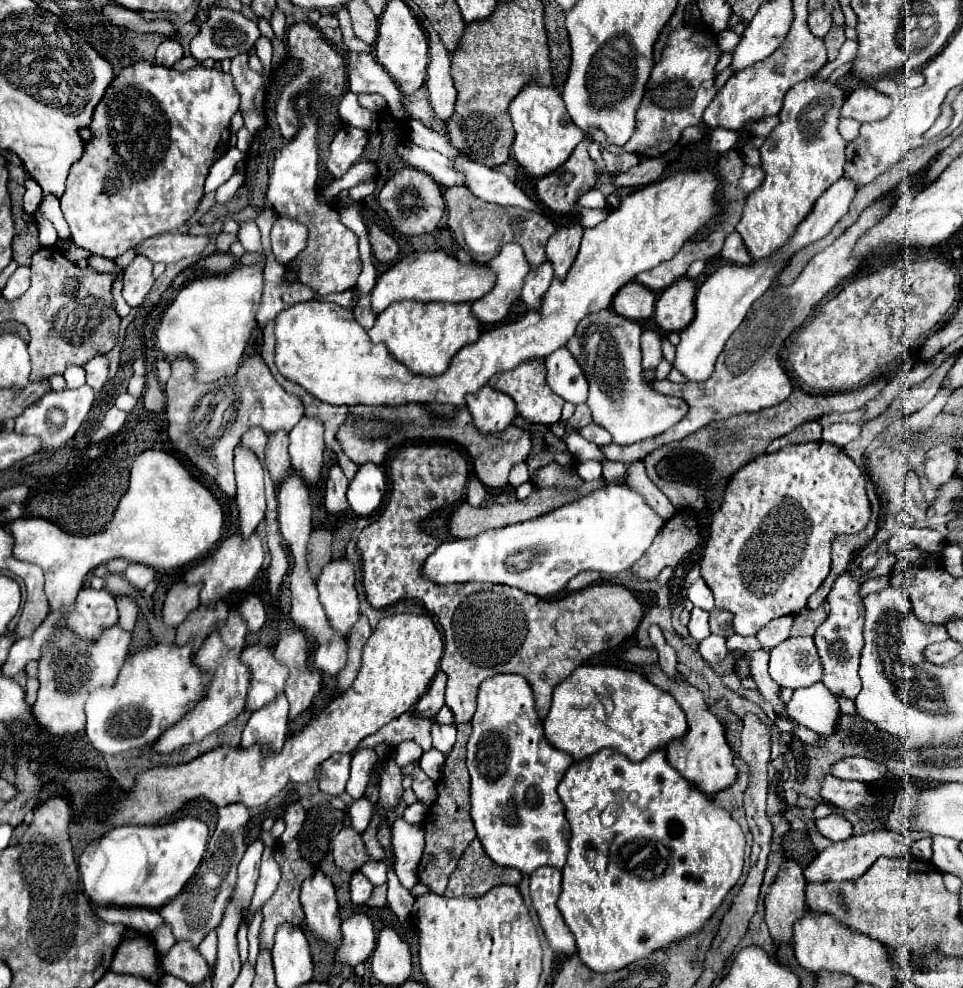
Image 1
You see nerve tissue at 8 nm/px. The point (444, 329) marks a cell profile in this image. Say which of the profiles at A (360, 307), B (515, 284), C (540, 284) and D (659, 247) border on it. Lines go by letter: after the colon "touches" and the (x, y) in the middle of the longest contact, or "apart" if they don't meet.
A: touches (373, 323)
B: touches (474, 315)
C: apart
D: touches (410, 370)

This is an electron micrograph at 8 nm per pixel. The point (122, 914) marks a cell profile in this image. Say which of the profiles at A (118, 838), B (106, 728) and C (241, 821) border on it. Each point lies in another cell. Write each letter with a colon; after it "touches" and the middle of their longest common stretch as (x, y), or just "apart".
A: touches (127, 907)
B: apart
C: touches (161, 916)

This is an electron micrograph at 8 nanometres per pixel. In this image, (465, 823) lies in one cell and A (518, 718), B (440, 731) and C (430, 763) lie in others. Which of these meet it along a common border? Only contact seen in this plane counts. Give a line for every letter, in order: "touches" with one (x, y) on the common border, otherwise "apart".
A: touches (469, 781)
B: touches (454, 743)
C: touches (441, 770)

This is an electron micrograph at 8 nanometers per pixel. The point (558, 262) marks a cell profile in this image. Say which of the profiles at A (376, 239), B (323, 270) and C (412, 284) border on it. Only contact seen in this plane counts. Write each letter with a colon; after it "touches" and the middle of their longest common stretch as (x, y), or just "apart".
A: apart
B: apart
C: apart

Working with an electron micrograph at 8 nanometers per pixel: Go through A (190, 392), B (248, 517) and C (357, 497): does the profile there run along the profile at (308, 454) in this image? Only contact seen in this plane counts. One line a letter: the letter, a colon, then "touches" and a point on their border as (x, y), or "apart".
A: touches (295, 424)
B: apart
C: apart

